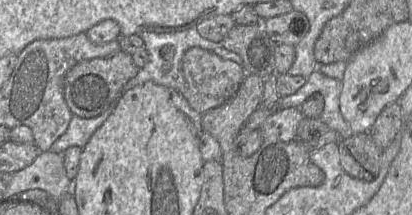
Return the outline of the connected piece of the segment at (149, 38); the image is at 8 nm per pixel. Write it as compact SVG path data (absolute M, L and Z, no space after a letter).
M196 28L167 33L143 32L140 34L140 37L143 40L145 50L148 53L148 62L143 68L140 68L135 77L127 82L122 89L123 92L128 91L135 86L142 85L147 81L152 81L158 85L176 90L184 96L186 81L182 71L182 58L184 53L192 47L200 47L241 66L243 63L242 58L237 53L227 50L222 45L217 44L217 42L203 38Z

